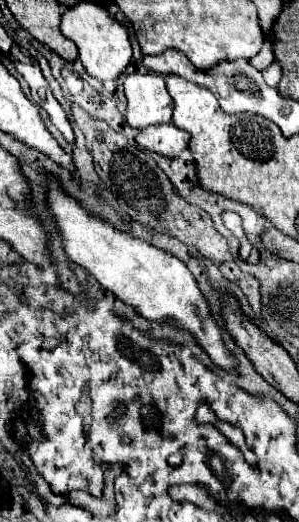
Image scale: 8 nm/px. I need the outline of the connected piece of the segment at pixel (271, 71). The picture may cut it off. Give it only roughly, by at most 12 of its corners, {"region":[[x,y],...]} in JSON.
{"region":[[273,61],[263,79],[269,87],[277,87],[281,79],[279,63]]}

